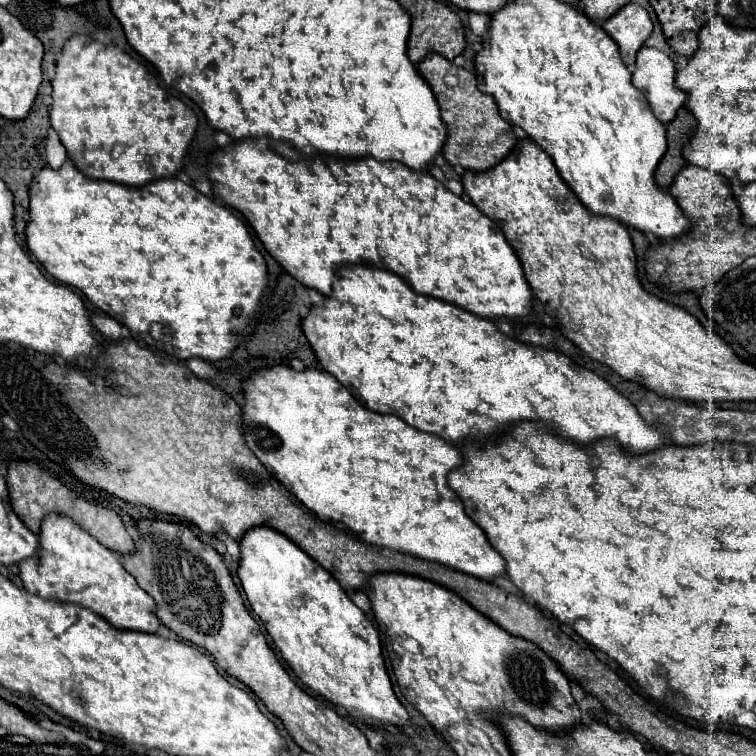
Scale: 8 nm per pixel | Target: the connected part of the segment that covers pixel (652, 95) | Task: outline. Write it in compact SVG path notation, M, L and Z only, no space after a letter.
M650 46L640 48L632 74L632 84L640 92L644 92L652 112L662 124L672 122L678 108L688 98L686 92L676 88L674 76L674 62L662 50Z

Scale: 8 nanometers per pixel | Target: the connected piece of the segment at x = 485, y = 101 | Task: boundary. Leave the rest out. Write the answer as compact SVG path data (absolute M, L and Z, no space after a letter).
M432 52L420 64L418 70L432 86L432 92L440 104L442 120L448 126L448 140L444 146L444 158L452 166L462 166L464 170L490 170L500 164L516 146L516 136L512 126L500 118L498 106L490 94L484 94L476 86L476 76L464 68L454 66L444 56Z

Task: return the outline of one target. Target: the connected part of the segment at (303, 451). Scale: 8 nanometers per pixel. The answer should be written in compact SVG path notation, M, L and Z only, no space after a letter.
M274 366L274 368L258 370L258 372L254 372L250 376L250 380L244 382L244 398L246 398L246 406L242 408L242 420L244 420L242 428L244 428L244 438L246 438L248 448L266 466L266 470L270 474L274 474L288 488L288 492L292 492L320 520L324 520L324 522L328 522L328 524L332 524L334 528L340 528L340 530L342 530L342 524L344 524L350 532L354 532L360 540L368 542L368 544L376 544L380 548L390 548L390 550L412 554L412 556L418 556L418 558L424 558L424 560L430 560L430 562L438 562L438 564L444 564L444 566L448 566L452 570L476 576L476 578L486 580L486 582L492 582L494 578L506 576L504 558L490 546L490 542L488 542L486 534L482 532L482 528L476 526L476 522L472 522L466 516L462 500L448 486L448 474L452 470L460 468L462 462L464 462L464 458L462 458L462 454L460 454L460 450L456 446L442 440L440 436L434 436L434 434L412 428L410 424L406 424L404 420L400 420L394 414L378 414L378 412L362 408L358 404L358 400L338 380L334 380L334 376L330 376L328 372L320 372L320 370L310 370L308 368L304 372L296 372L296 370L288 368L288 366Z

